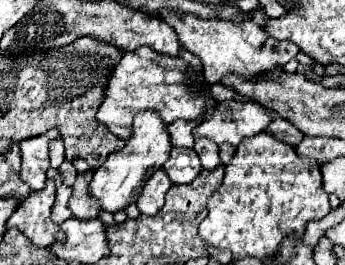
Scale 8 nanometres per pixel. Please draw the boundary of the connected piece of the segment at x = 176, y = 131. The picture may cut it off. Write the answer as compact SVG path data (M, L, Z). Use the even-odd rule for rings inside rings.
M175 120L173 124L169 124L169 134L171 134L171 144L173 146L187 146L191 148L193 146L193 136L191 136L191 130L197 126L199 122L193 120L193 122L187 122L187 120Z

